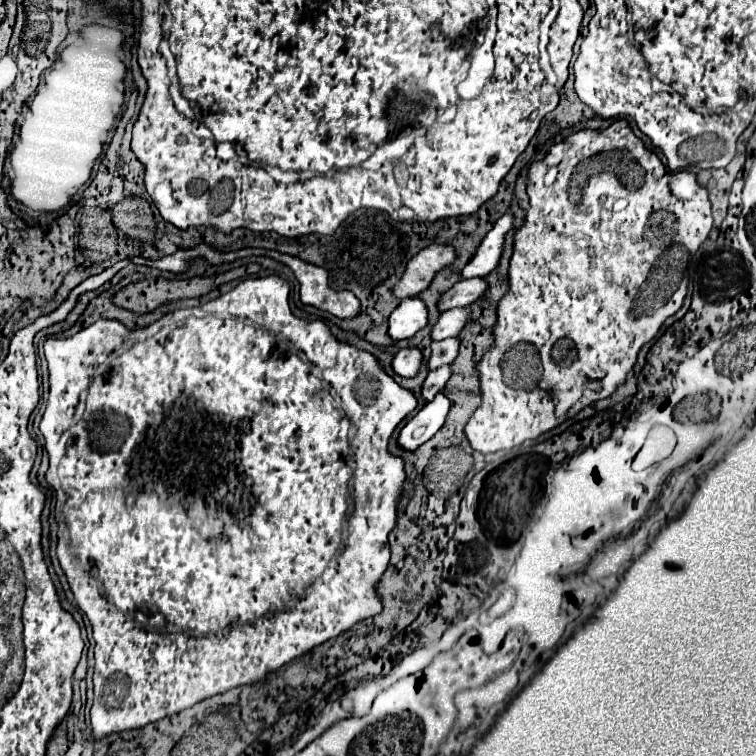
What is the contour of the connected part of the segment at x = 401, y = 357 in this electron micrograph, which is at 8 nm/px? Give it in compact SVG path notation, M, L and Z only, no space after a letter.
M405 348L405 350L399 350L393 360L391 360L391 368L395 374L399 376L405 376L405 378L411 378L417 374L417 370L421 368L423 364L423 356L417 348Z

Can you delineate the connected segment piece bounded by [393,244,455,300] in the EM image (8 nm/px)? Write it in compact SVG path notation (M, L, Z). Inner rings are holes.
M431 244L423 248L417 256L413 256L407 262L401 280L393 286L393 296L399 300L417 296L429 286L429 280L433 280L433 276L441 268L449 266L453 260L455 260L455 250L451 246Z

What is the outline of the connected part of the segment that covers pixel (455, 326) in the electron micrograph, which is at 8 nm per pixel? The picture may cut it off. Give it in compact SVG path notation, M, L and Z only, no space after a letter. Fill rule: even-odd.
M453 308L439 316L439 320L431 328L431 340L445 340L457 336L463 330L465 322L469 322L469 308Z

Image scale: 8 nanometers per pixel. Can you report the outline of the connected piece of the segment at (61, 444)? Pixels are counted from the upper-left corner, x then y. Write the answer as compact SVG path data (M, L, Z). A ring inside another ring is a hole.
M269 276L269 278L247 278L247 280L243 280L243 282L241 282L241 284L239 284L239 286L235 286L235 288L233 288L233 292L229 292L229 294L223 294L223 295L222 295L222 296L220 296L220 297L218 297L218 298L216 298L216 299L213 299L213 300L211 300L211 301L208 301L208 302L207 302L207 303L205 303L205 304L203 304L203 305L202 305L202 308L201 308L201 307L194 307L194 308L183 308L183 309L178 309L178 310L175 310L175 311L173 311L173 314L165 314L165 315L163 315L163 316L162 316L162 317L161 317L161 320L159 320L159 322L155 322L155 324L151 324L151 325L149 325L149 326L147 326L147 327L145 327L145 328L138 328L138 329L128 329L128 328L125 328L125 326L123 326L123 324L121 324L121 322L117 322L117 320L103 320L103 318L101 318L101 320L97 320L97 322L95 322L95 324L91 324L91 326L87 326L87 328L83 328L83 330L81 330L81 332L77 332L77 334L75 334L75 336L71 336L71 338L67 338L67 340L47 340L47 342L45 342L45 358L47 358L47 368L49 368L49 398L47 398L47 408L45 408L45 412L43 412L43 418L41 418L41 424L39 424L39 430L41 430L41 434L43 434L43 436L45 436L45 442L47 442L47 452L48 452L48 454L49 454L49 468L48 468L48 470L47 470L47 472L46 472L46 475L45 475L45 478L46 478L46 480L47 480L47 482L48 482L48 483L49 483L49 484L50 484L50 485L51 485L51 486L52 486L52 484L55 484L55 483L56 483L56 482L57 482L57 477L58 477L58 476L59 476L59 480L61 480L61 488L63 488L63 492L65 492L65 496L67 496L67 500L65 500L65 506L63 506L63 510L61 510L61 511L60 511L60 512L59 512L59 513L58 513L58 515L57 515L57 517L56 517L56 519L57 519L57 521L58 521L58 522L64 522L64 523L65 523L65 524L67 524L67 532L69 532L69 537L68 537L68 539L66 539L66 538L63 538L63 537L62 537L62 538L61 538L61 537L60 537L60 538L58 538L58 542L57 542L57 547L56 547L56 553L57 553L57 557L58 557L58 560L59 560L59 563L60 563L60 566L61 566L61 568L63 568L63 571L64 571L64 573L65 573L65 574L67 574L67 580L69 580L69 586L71 586L71 590L73 590L73 594L75 594L75 600L77 600L77 604L79 604L79 608L81 608L81 610L83 610L83 612L85 612L85 614L87 614L87 618L89 618L89 622L91 622L91 628L93 628L93 640L95 640L95 674L93 674L93 684L95 684L95 698L93 698L93 706L91 706L91 724L93 724L93 736L95 736L95 738L103 738L103 736L107 736L107 734L111 734L111 732L121 732L121 730L131 730L131 728L143 728L143 726L147 726L147 724L151 724L151 722L155 722L155 720L161 720L161 718L165 718L165 716L171 716L171 714L175 714L175 712L181 712L181 710L185 710L185 708L191 708L191 706L193 706L193 704L197 704L197 702L201 702L201 700L205 700L205 698L209 698L209 696L215 696L215 694L221 694L221 692L227 692L227 690L231 690L231 688L237 688L237 686L243 686L243 684L253 684L253 682L259 682L259 680L263 680L263 678L265 678L265 674L267 674L267 672L271 672L271 670L277 670L277 668L281 668L281 666L283 666L283 664L287 664L287 662L291 662L291 660L293 660L293 658L297 658L297 656L301 656L301 654L305 654L305 652L309 652L309 650L311 650L311 648L315 648L315 646L319 646L319 644L323 644L323 642L325 642L325 640L329 640L329 638L335 638L335 636L339 636L339 634L341 634L341 632L345 632L345 630L347 630L347 628L351 628L351 626L353 626L353 624L355 624L355 622L359 622L359 620L363 620L363 618L369 618L369 616L375 616L375 614L379 614L379 612L381 612L381 600L379 600L379 598L377 598L377 594L375 594L375 586L377 586L377 580L379 580L379 578L381 578L381 576L383 576L383 572L385 572L385 570L387 570L387 564L389 564L389 556L391 556L391 552L389 552L389 542L387 542L387 534L389 534L389 532L391 532L391 530L393 530L393 526L395 526L395 522L397 522L397 510L395 510L395 506L397 506L397 500L399 500L399 492L401 492L401 486L403 486L403 482L405 482L405 470L403 470L403 460L401 460L401 458L395 458L395 456L391 456L391 454L389 454L389 452L387 452L387 442L389 442L389 436L391 436L391 434L393 434L393 430L395 430L395 428L397 428L397 424L399 424L399 422L401 422L401 420L403 420L403 418L405 418L405 416L407 416L407 414L409 414L409 412L413 412L413 410L415 410L415 406L417 406L417 400L415 400L415 394L411 394L411 392L409 392L409 390L405 390L405 388L401 388L401 386L399 386L399 384L397 384L397 382L395 382L395 380L393 380L393 378L391 378L391 376L387 376L387 374L385 374L385 372L383 372L383 368L381 368L381 366L379 366L379 362L377 362L377 360L375 360L375 356L373 356L373 354L369 354L369 352L361 352L361 350L357 350L357 348L353 348L353 346L349 346L349 344L343 344L343 342L339 342L339 340L335 340L335 338L333 338L333 336L331 336L331 332L329 332L329 328L327 328L327 324L325 324L325 322L321 322L321 320L315 320L315 322L307 322L307 320L299 320L299 318L295 318L295 316L293 316L293 314L291 314L291 310L289 310L289 302L287 302L287 296L289 296L289 293L290 293L290 288L289 288L289 284L288 284L288 283L287 283L287 282L286 282L286 281L285 281L285 280L281 280L281 278L277 278L277 276ZM99 356L109 356L109 358L105 358L105 360L103 360L103 362L101 362L101 360L99 360ZM347 414L351 414L351 418L353 418L353 422L357 422L357 424L359 424L359 428L357 428L357 432L355 432L355 436L353 436L353 440L349 440L349 438L347 438L347 430L349 430L349 424L351 424L351 422L349 422L349 418L345 418L345 416L347 416ZM349 444L351 444L351 446L353 446L353 448L355 448L355 464L357 464L357 466L355 466L355 470L353 470L353 460L351 460L351 450L353 450L353 448L351 448L351 446L349 446ZM345 518L347 518L347 538L345 538L345 544L343 544L343 540L341 540L341 530L345 530L345 528L343 528L343 526L345 526ZM331 560L337 560L337 565L336 565L336 570L335 570L335 571L332 571L332 572L331 572L331 574L330 574L330 576L329 576L329 577L327 577L327 575L326 575L326 571L328 571L328 570L327 570L327 569L326 569L326 570L325 570L325 568L327 568L327 566L329 566L329 562L331 562Z

